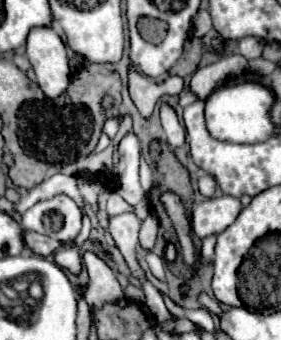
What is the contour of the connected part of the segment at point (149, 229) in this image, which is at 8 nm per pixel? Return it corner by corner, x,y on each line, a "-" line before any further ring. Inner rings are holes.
149,214
143,224
141,224
141,232
139,232
139,244
145,248
145,250
151,250
153,244
155,244
155,238
157,238
157,228
159,228
159,222
153,214

